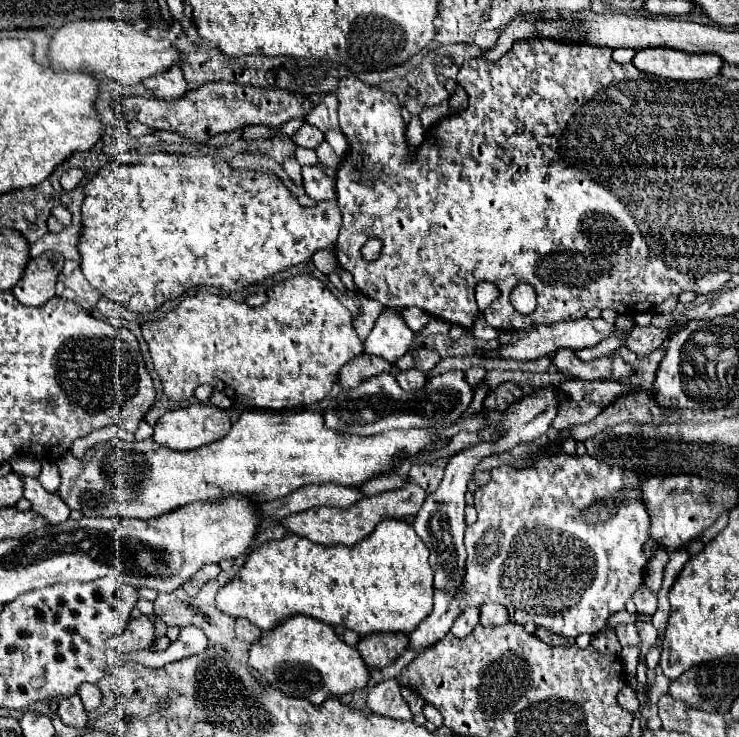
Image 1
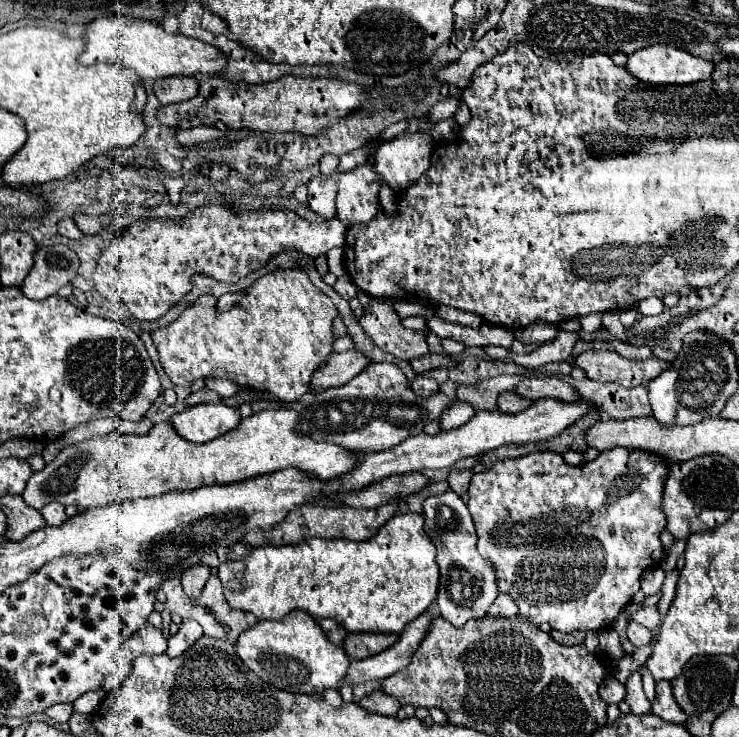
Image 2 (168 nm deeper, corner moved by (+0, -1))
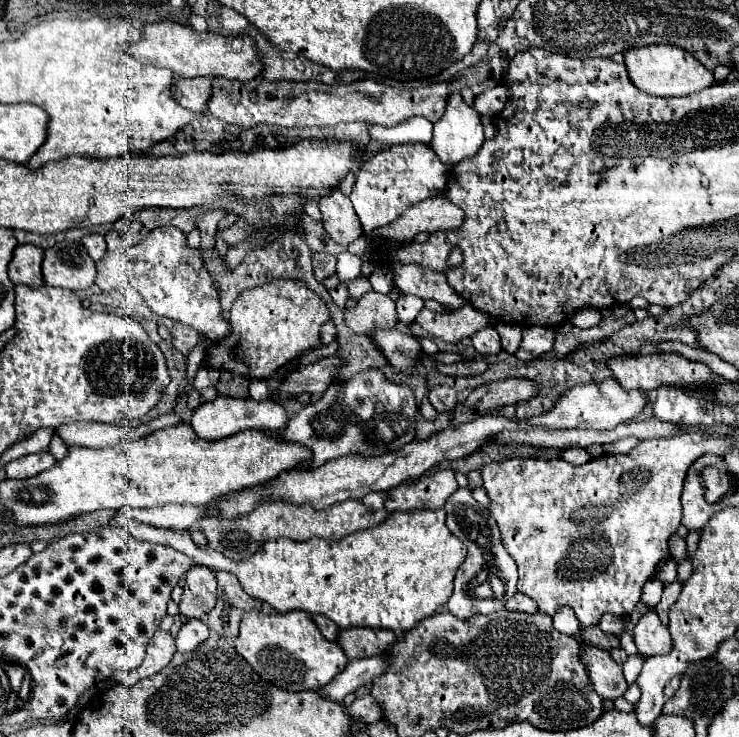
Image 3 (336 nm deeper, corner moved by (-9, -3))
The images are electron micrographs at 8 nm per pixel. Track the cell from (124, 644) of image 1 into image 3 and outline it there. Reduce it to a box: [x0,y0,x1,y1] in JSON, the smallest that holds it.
[133,631,177,679]

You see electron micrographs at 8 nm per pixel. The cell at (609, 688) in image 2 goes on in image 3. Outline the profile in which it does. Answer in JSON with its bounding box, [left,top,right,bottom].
[579,641,627,699]

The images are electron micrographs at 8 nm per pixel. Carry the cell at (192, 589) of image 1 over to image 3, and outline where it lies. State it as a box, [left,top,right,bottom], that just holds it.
[179,565,217,618]

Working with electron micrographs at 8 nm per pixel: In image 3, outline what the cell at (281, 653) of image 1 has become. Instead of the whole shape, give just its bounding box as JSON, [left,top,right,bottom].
[235,611,347,691]

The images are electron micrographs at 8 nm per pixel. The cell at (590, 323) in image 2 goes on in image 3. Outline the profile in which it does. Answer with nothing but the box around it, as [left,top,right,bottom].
[573,307,603,329]

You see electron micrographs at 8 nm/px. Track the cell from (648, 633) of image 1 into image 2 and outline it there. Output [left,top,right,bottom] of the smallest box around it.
[636,607,660,631]

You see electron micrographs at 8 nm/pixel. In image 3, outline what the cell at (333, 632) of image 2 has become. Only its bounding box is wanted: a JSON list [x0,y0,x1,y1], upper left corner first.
[313,617,339,641]

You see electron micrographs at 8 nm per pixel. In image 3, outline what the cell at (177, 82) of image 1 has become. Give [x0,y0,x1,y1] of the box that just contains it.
[173,79,211,113]

